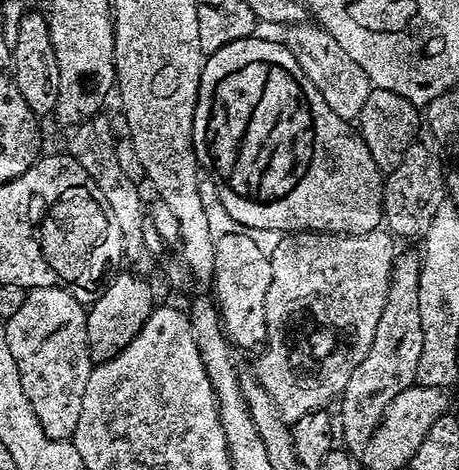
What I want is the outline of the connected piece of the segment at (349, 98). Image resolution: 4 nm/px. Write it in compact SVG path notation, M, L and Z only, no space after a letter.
M303 22L287 32L290 33L284 37L286 47L296 58L296 62L300 62L300 68L304 70L304 74L308 74L316 90L324 94L324 102L328 102L328 106L332 106L332 110L336 110L340 118L347 122L357 121L372 91L368 74L364 74L364 70L360 70L360 66L356 66L356 62L348 58L344 46L340 46L340 42L336 42L336 38L332 38L332 34L325 32L323 27Z

